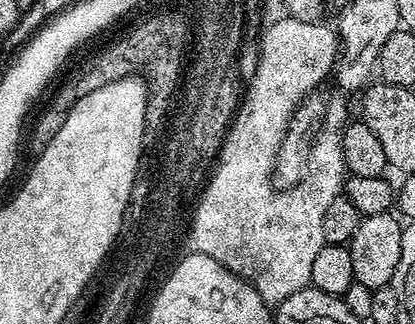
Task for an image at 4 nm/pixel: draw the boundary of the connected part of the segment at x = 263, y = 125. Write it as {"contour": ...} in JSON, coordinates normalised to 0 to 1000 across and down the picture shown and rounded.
{"contour":[[[701,49],[682,52],[651,71],[627,117],[627,182],[617,191],[607,256],[588,290],[588,318],[578,340],[573,327],[547,410],[528,441],[530,491],[520,500],[520,528],[501,577],[489,577],[494,614],[475,660],[470,704],[472,753],[482,759],[484,784],[525,802],[525,815],[593,861],[655,951],[672,944],[680,926],[689,926],[689,914],[708,914],[708,901],[745,892],[757,802],[786,756],[776,728],[776,676],[786,667],[786,642],[795,642],[805,614],[822,608],[829,583],[834,528],[819,420],[843,364],[824,318],[800,315],[790,340],[786,327],[723,559],[692,580],[660,571],[665,485],[694,404],[694,373],[725,336],[728,318],[745,299],[740,290],[759,265],[776,262],[788,228],[793,238],[802,225],[814,176],[814,105],[802,83],[798,93],[778,80],[771,62],[730,68]]]}

